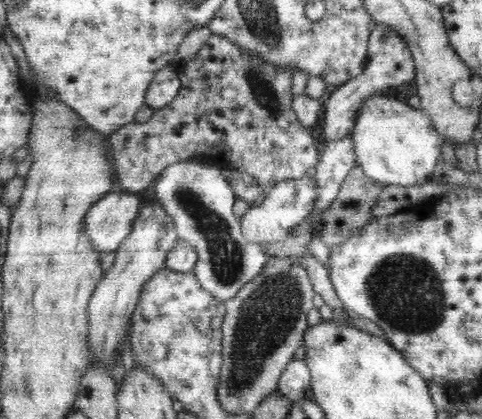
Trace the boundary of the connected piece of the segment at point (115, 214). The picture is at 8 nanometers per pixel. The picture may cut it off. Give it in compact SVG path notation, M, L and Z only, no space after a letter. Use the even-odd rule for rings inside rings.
M108 193L102 197L84 215L84 232L90 236L94 249L102 251L116 251L122 241L130 235L134 219L142 208L142 199L134 193Z

